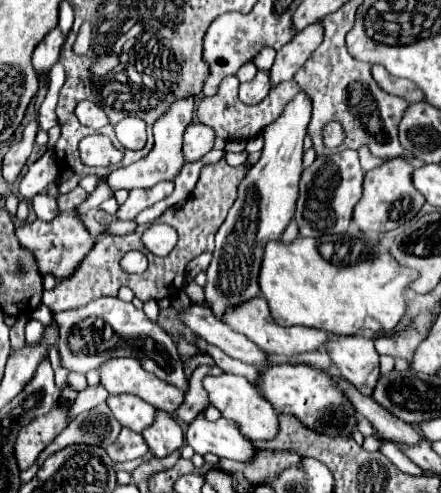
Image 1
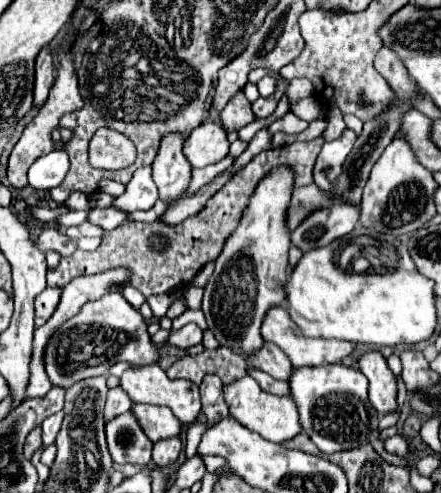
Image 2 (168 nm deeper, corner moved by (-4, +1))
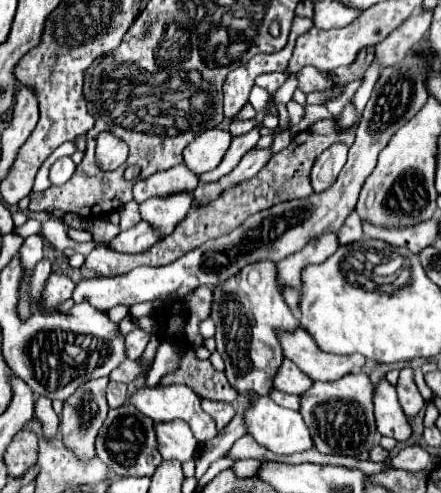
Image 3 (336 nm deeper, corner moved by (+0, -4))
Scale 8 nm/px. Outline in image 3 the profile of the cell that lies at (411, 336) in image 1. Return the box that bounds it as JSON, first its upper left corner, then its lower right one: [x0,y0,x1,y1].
[396,369,424,419]

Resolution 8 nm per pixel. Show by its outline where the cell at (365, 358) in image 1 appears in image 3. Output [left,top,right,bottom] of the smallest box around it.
[374,379,412,443]

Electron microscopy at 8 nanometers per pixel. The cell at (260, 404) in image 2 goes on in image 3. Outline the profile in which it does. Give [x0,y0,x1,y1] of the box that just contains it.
[246,395,314,455]

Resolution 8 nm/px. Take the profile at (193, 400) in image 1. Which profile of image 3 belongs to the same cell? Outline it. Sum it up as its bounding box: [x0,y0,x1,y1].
[202,401,234,429]

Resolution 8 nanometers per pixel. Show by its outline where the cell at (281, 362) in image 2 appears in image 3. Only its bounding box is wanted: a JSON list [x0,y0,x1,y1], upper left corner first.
[274,359,312,395]

